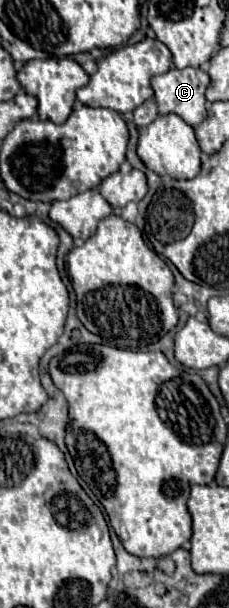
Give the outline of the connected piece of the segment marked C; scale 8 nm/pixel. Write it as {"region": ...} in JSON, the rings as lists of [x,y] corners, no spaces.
{"region":[[[171,68],[165,74],[153,76],[151,86],[155,90],[155,102],[159,114],[177,114],[189,126],[199,126],[207,116],[205,88],[209,84],[207,72],[199,68]]]}

